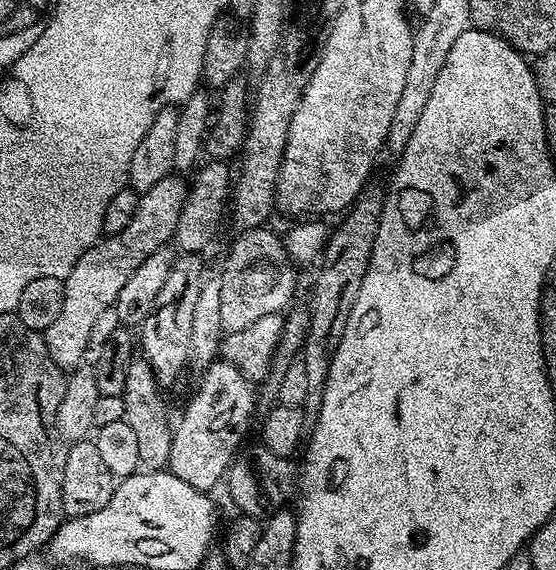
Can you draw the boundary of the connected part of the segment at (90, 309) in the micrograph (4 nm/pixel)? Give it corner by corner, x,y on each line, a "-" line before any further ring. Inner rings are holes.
169,176
153,184
153,188
142,191
139,194
137,212
133,212
133,220
129,220
129,225
122,232
100,237
94,246
90,246
84,252
81,260
73,264
73,272
69,272
69,276
63,279
65,304
61,304
61,312
57,320
53,320
53,324
49,324
49,328
42,331
45,344
49,348
49,356
53,356
53,364
57,364
57,368
70,372
84,365
86,358
83,357
89,354
89,332
93,332
93,323
96,322
97,316
101,316
101,312
112,309
121,288
125,288
129,276
133,276
133,272
137,272
137,268
141,268
141,264
145,264
145,260
149,260
153,252
164,249
174,239
177,220
181,216
181,208
189,189
186,181
182,182
181,179
175,177
179,176

